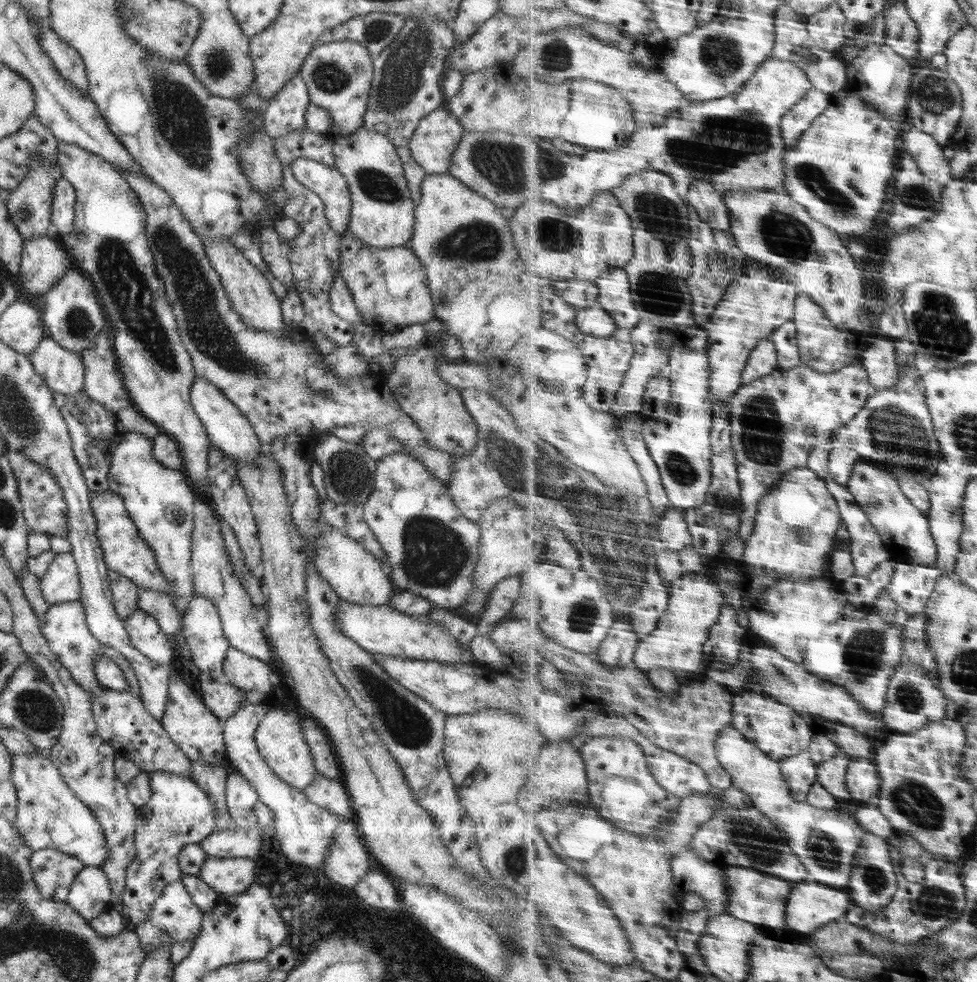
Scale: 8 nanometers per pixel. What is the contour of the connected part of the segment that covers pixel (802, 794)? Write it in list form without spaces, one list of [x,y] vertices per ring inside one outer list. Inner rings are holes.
[[[810,749],[782,760],[781,766],[797,800],[807,800],[813,786],[819,781],[819,767],[810,756]]]

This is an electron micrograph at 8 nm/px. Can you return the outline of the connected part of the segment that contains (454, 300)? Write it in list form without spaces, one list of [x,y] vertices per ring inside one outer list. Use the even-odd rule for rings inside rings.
[[[450,173],[426,174],[420,194],[420,200],[415,203],[413,233],[406,246],[424,265],[435,318],[444,322],[459,339],[463,357],[480,364],[490,358],[502,357],[524,333],[544,328],[540,288],[544,288],[545,281],[538,272],[530,274],[524,270],[509,227],[511,211],[496,206]]]

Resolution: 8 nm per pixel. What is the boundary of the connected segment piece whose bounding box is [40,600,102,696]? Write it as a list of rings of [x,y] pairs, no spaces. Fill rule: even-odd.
[[[78,600],[49,606],[40,624],[40,630],[51,651],[56,655],[60,664],[70,671],[72,678],[90,696],[97,695],[100,692],[100,684],[95,677],[93,662],[102,646],[88,631],[88,625],[85,623],[84,605]]]

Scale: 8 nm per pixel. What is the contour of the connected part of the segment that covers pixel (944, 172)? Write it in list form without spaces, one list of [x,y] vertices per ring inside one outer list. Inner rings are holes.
[[[914,126],[914,130],[904,138],[904,144],[904,152],[914,156],[922,172],[940,184],[952,184],[955,176],[951,160],[944,156],[944,148],[939,140]]]

